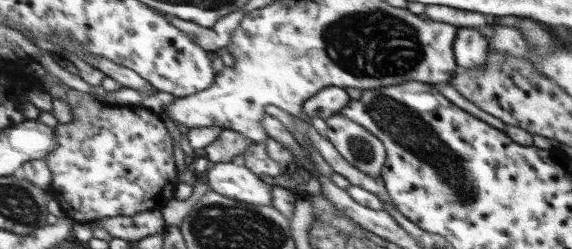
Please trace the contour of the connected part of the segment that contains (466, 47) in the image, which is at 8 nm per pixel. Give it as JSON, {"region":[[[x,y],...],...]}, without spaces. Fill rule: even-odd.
{"region":[[[459,28],[454,44],[459,68],[470,70],[487,64],[490,46],[490,40],[487,40],[479,30]]]}

